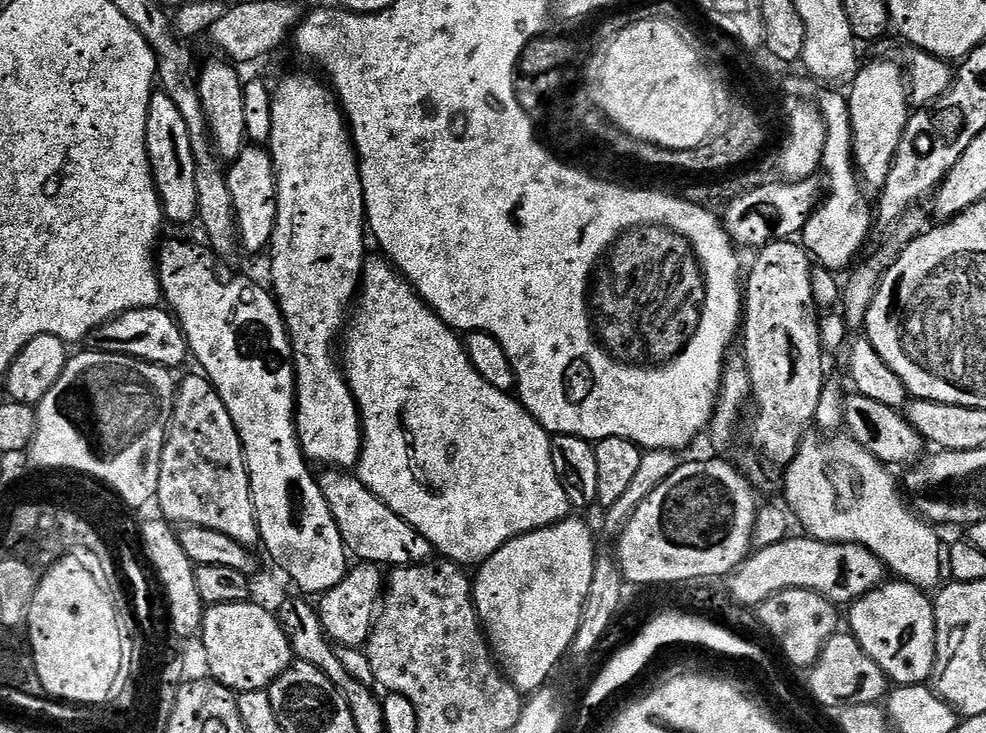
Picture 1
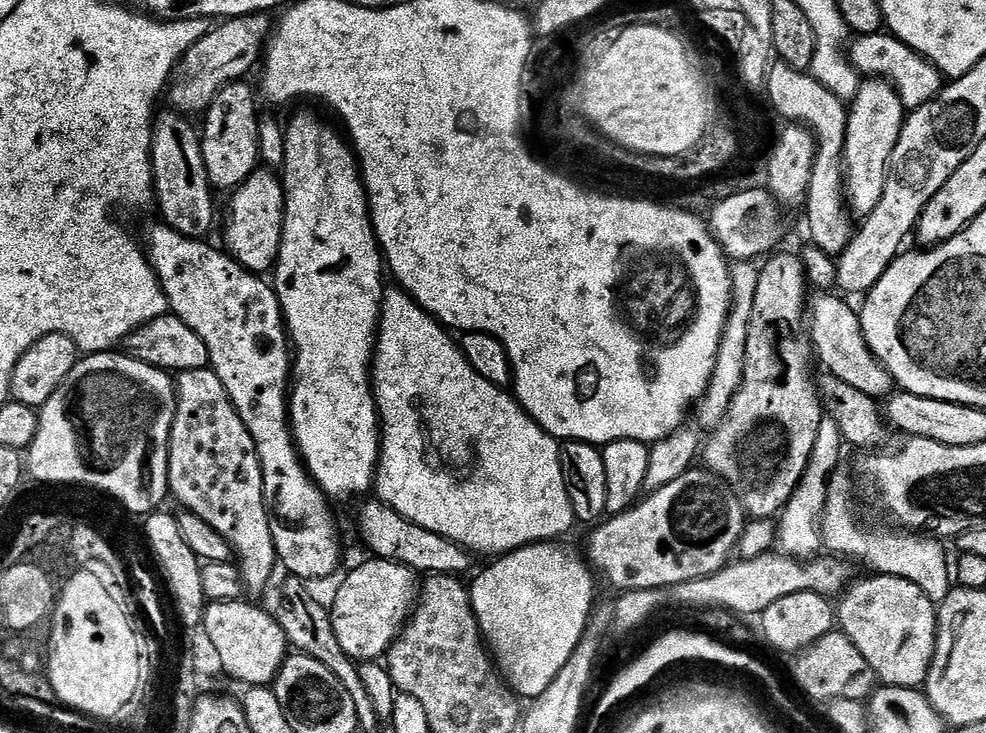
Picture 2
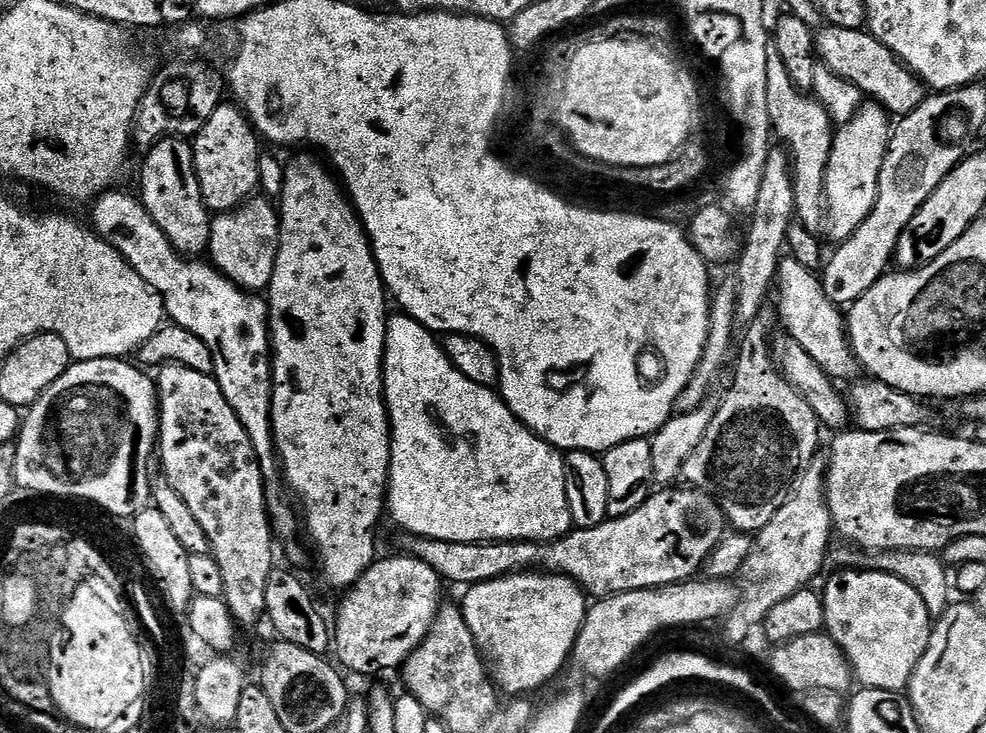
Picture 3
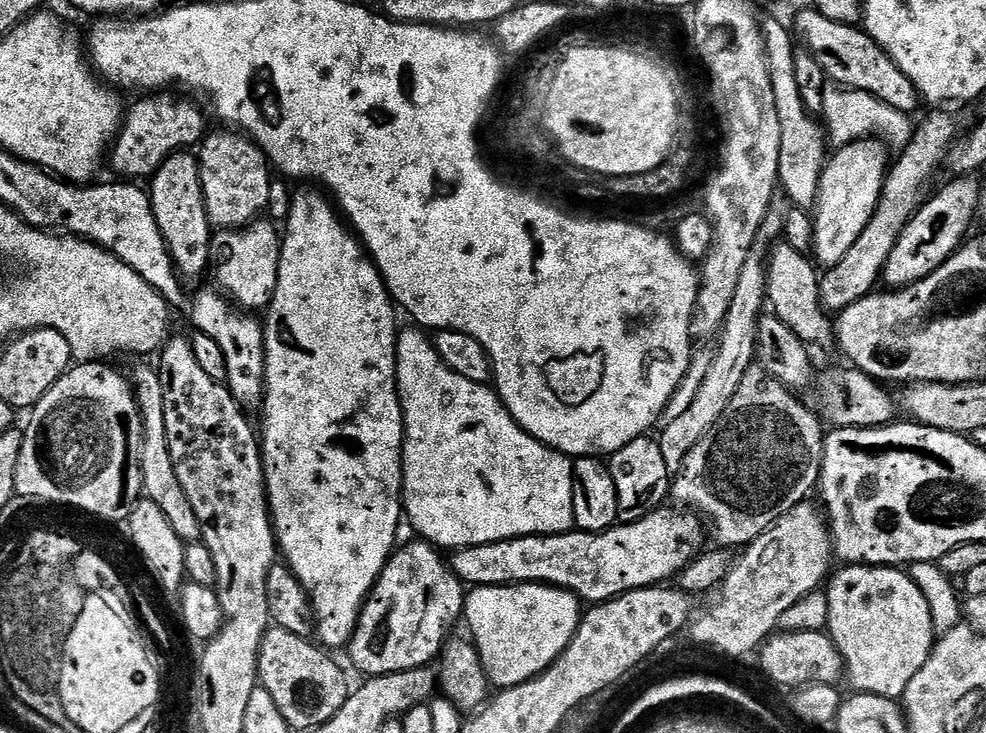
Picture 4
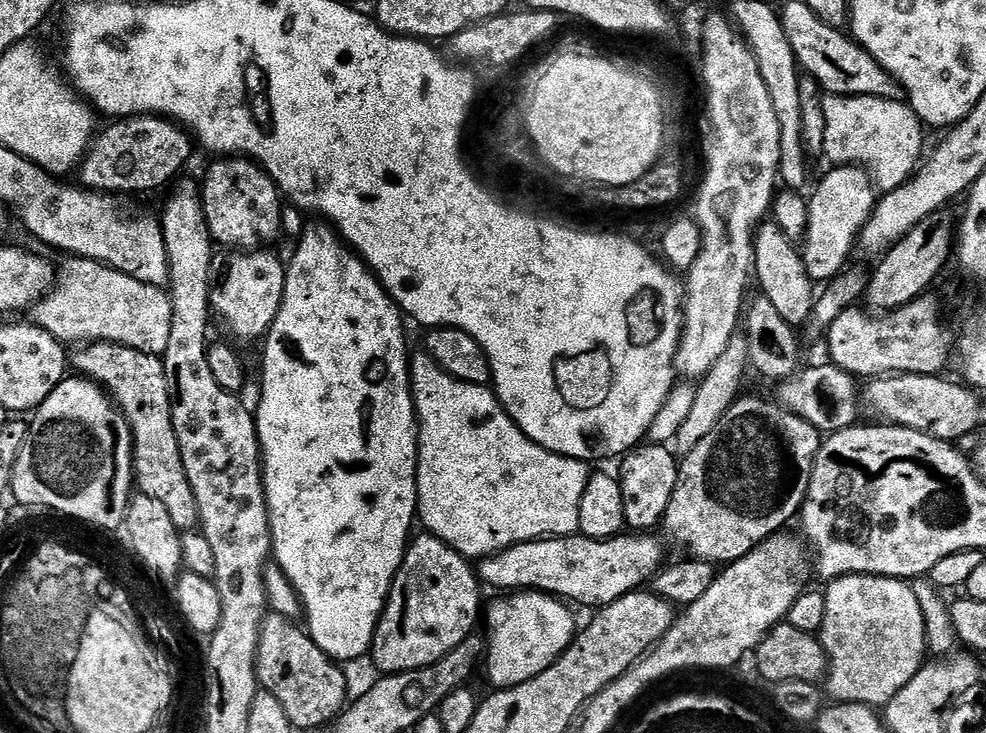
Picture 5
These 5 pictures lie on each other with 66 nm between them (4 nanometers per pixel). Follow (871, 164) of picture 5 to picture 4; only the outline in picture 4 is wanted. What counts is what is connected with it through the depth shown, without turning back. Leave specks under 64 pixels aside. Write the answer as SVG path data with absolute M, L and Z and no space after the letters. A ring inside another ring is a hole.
M839 86L825 87L822 120L826 125L827 139L829 141L832 139L836 146L855 144L857 140L875 138L884 141L885 145L893 149L896 147L896 150L900 150L912 141L914 131L913 121L908 121L911 120L909 113L894 110L894 106L885 106L881 100L865 92Z

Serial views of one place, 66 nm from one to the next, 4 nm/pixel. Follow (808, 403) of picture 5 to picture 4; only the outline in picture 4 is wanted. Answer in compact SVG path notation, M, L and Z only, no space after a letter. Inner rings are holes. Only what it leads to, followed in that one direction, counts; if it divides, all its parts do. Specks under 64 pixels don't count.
M843 366L828 368L817 375L811 403L814 411L829 429L838 428L884 428L897 419L898 400L887 392L881 381L875 380L861 368Z

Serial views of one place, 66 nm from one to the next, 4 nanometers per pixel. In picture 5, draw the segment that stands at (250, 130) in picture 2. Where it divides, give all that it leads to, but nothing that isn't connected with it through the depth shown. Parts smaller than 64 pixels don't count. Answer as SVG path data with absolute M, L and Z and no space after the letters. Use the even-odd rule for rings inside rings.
M241 156L221 157L206 172L201 183L201 201L208 233L228 250L256 250L272 240L282 227L279 188L255 161Z

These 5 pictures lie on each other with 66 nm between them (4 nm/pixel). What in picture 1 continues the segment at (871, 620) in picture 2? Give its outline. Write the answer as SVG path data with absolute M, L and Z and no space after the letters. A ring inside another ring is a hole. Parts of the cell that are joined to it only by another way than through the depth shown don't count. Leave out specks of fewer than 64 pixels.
M885 582L861 600L855 600L847 609L846 624L862 650L878 662L893 685L924 684L937 671L936 609L921 589L912 584L894 583Z

